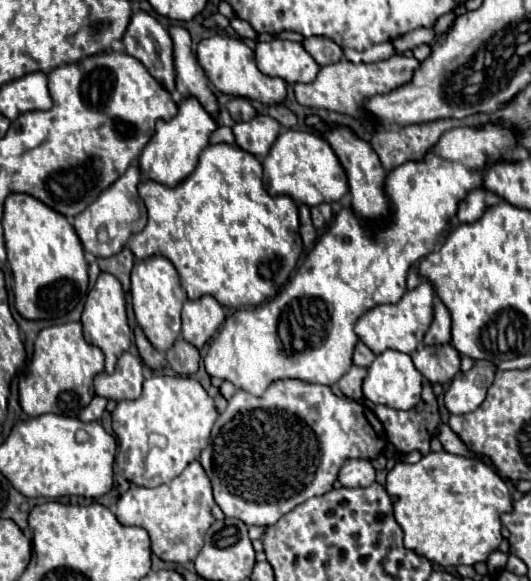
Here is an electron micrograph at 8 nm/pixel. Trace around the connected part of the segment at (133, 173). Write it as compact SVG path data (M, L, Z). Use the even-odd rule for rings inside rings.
M129 167L125 171L125 175L121 175L111 187L107 187L99 197L97 201L93 201L85 211L81 211L75 221L73 221L73 227L81 239L81 245L85 251L93 253L95 257L111 257L111 255L117 255L123 245L127 243L127 239L133 235L133 233L139 233L145 223L147 223L147 215L145 215L145 207L143 207L143 201L137 193L137 185L139 185L139 179L141 179L141 173L137 167ZM99 227L105 227L107 229L107 235L109 239L107 241L99 241L97 239L97 233L99 233Z

